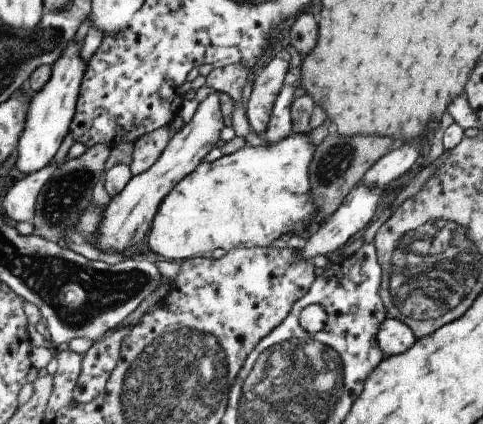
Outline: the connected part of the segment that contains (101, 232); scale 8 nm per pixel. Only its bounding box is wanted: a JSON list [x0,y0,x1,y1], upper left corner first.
[92,93,224,253]

